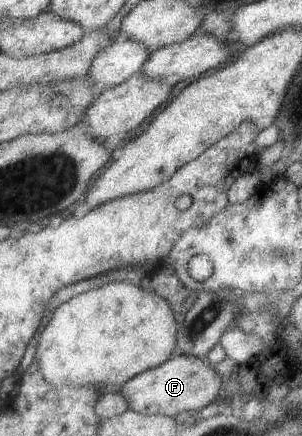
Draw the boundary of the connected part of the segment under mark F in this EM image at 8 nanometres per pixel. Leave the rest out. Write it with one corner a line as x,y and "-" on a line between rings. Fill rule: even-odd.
172,355
159,366
131,377
115,390
121,393
133,412
174,417
180,412
197,411
208,403
214,403
218,389
220,377
207,363
192,356

